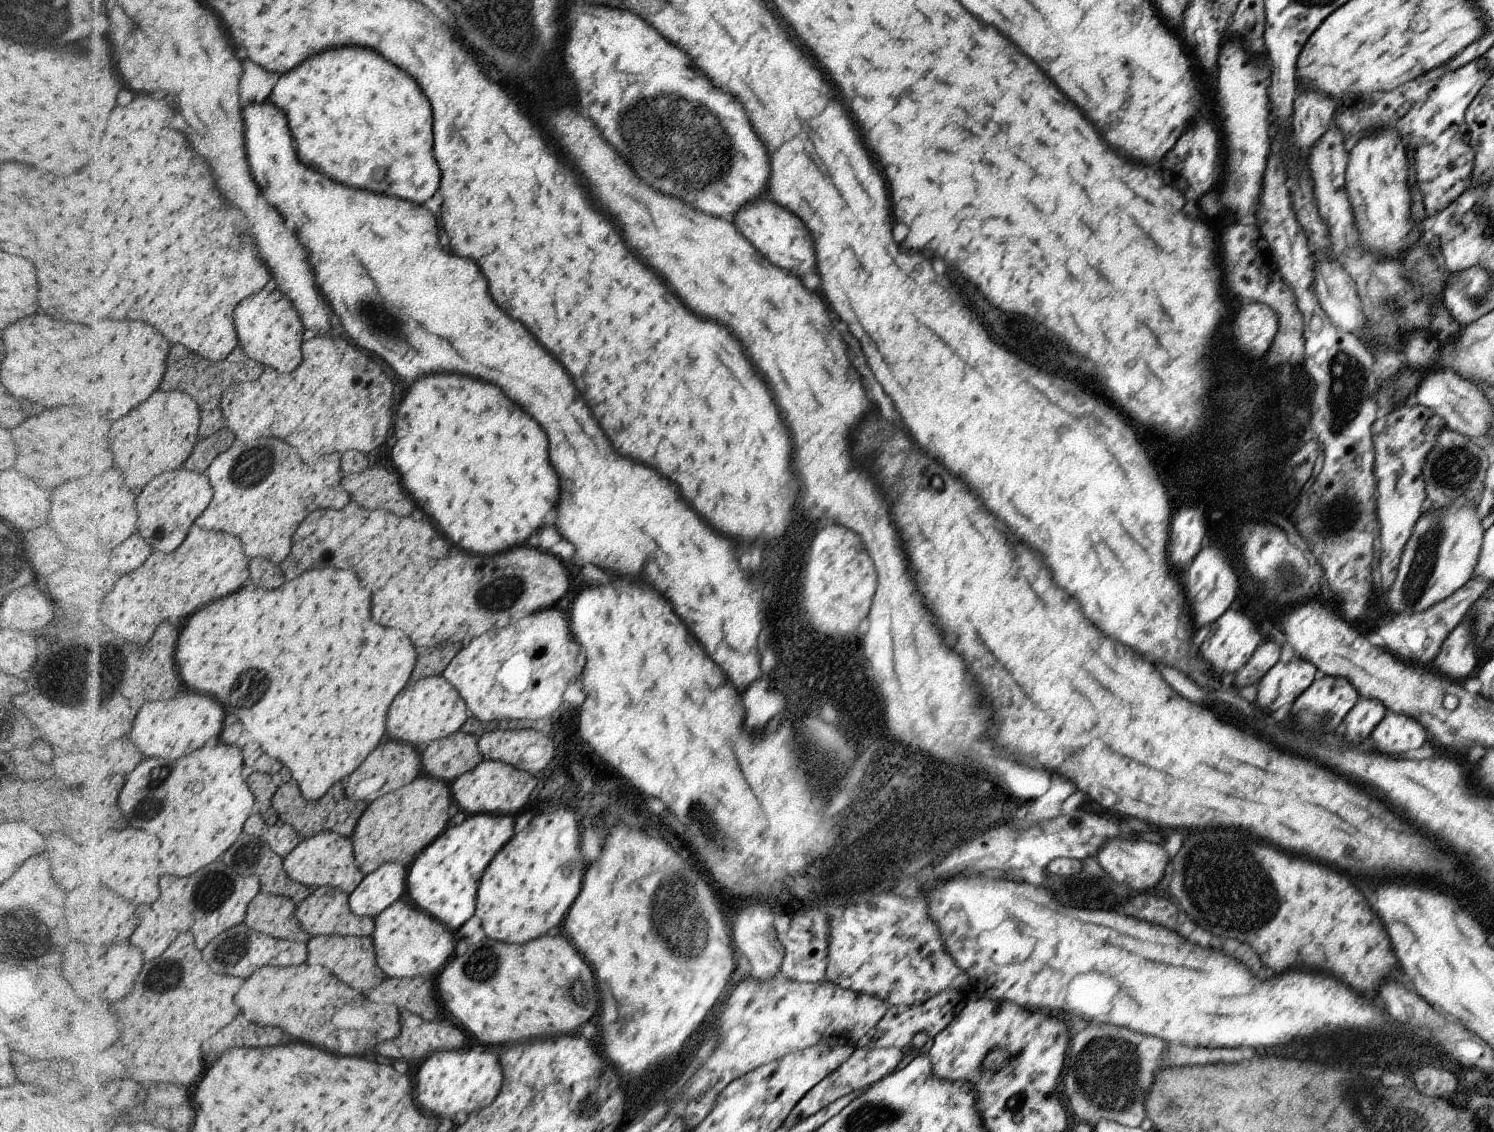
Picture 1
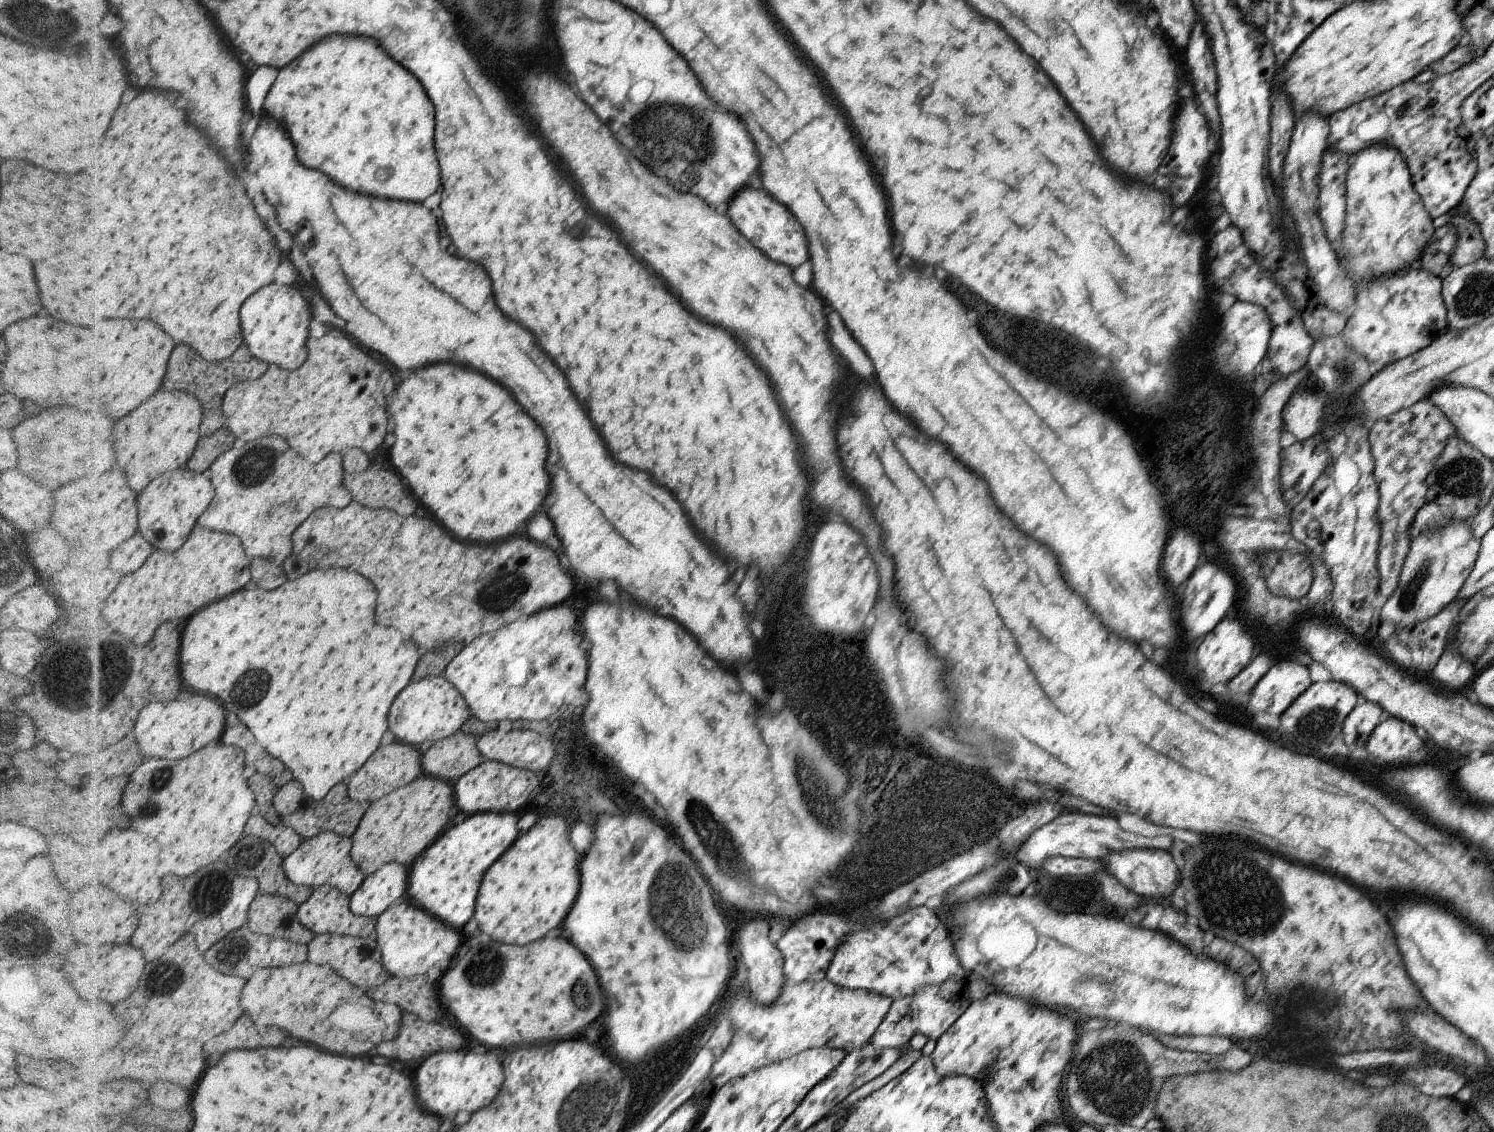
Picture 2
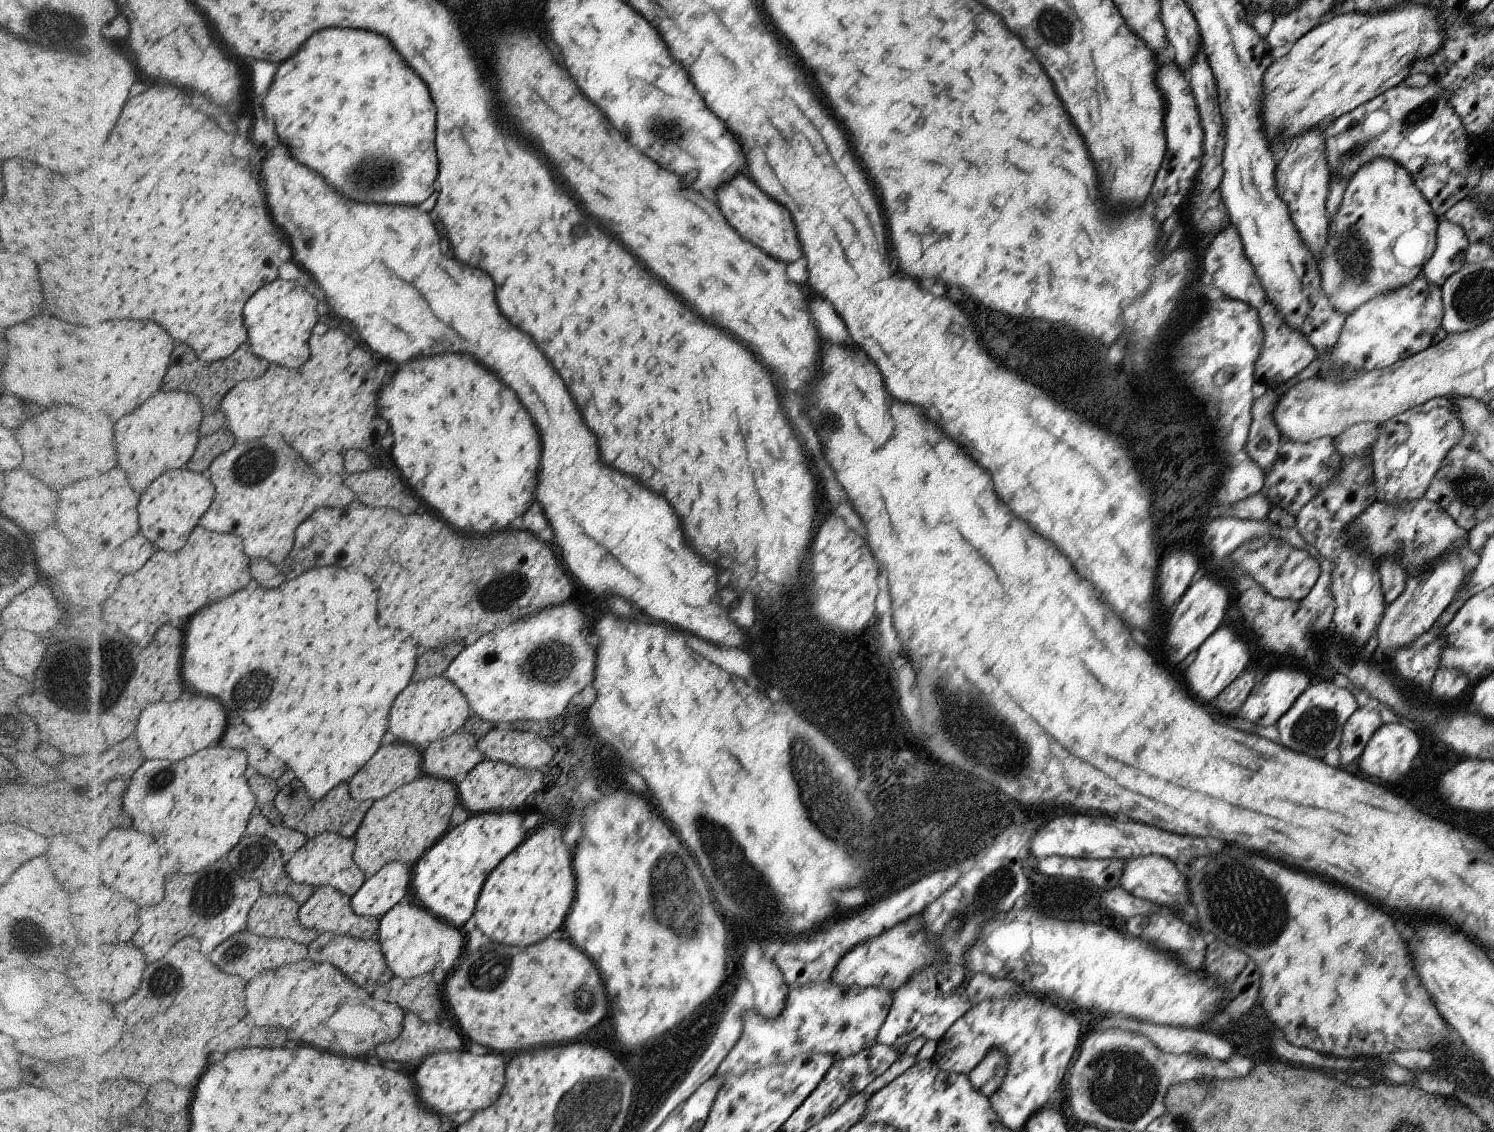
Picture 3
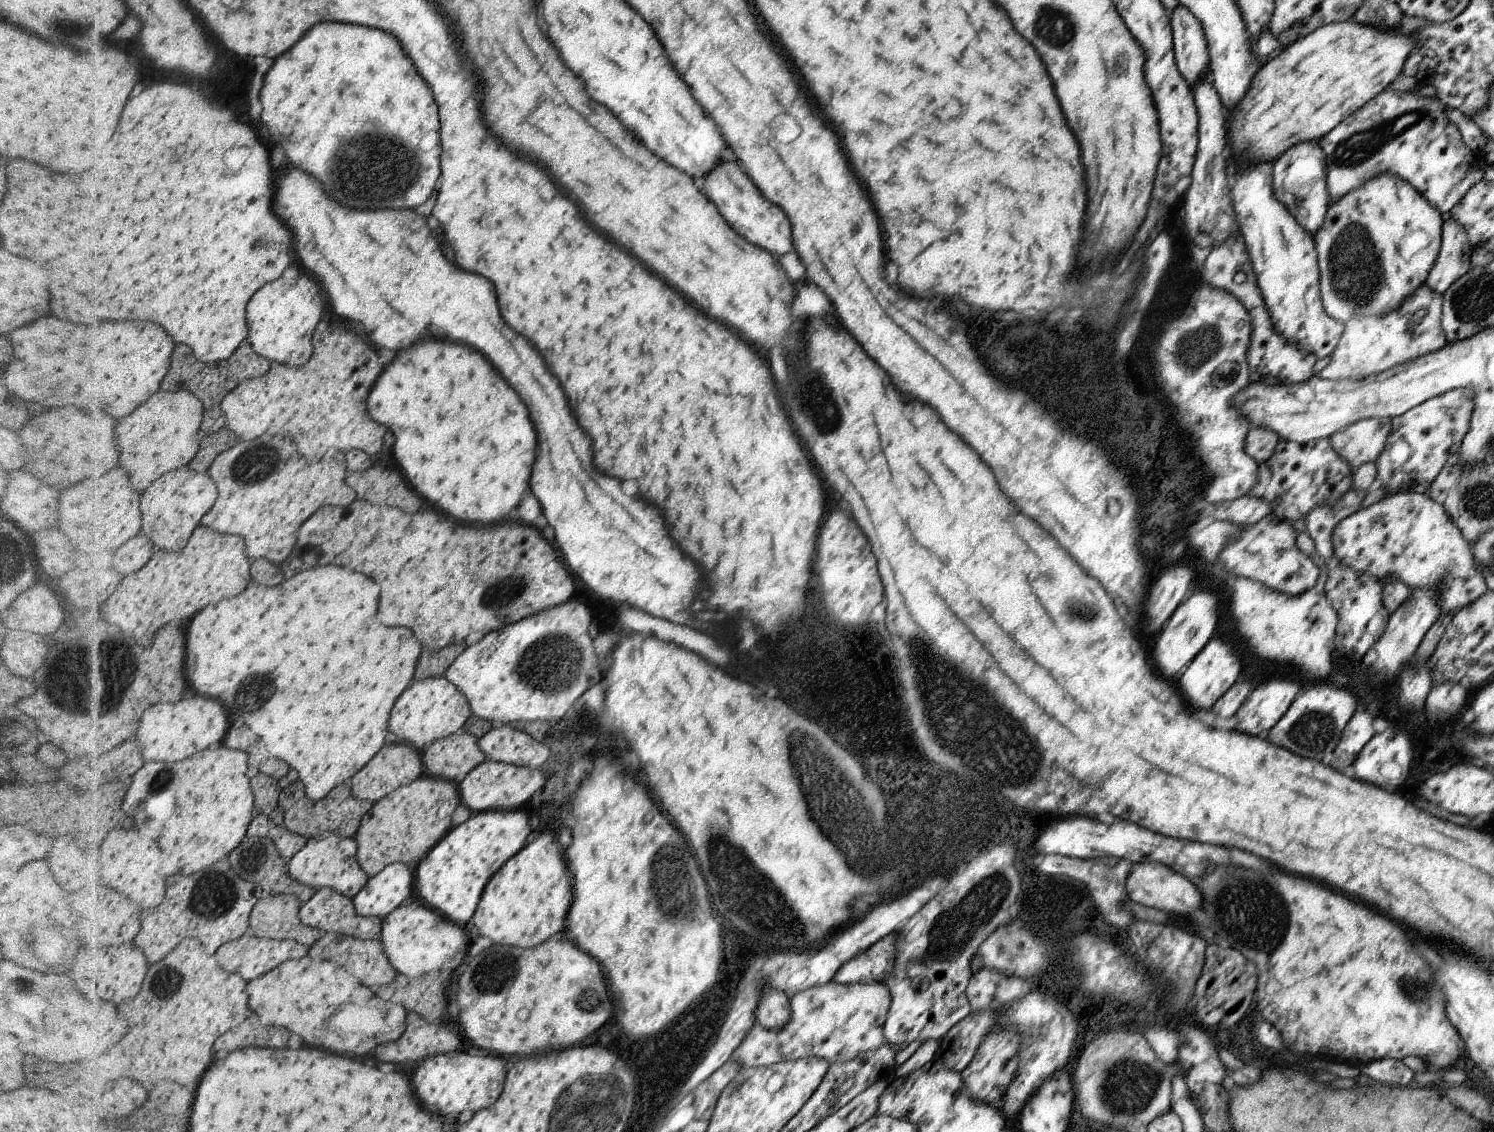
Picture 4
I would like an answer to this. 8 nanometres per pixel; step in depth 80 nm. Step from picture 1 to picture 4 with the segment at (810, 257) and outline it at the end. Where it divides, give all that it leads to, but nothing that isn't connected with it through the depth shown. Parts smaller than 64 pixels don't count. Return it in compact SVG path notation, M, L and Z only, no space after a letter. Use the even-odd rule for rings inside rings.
M722 162L714 166L714 170L710 170L704 178L704 192L710 200L714 200L714 204L718 204L718 208L722 208L722 216L726 216L726 220L730 220L730 224L746 236L746 240L754 240L754 244L774 252L776 256L792 250L792 230L786 214L762 196L750 176L746 176L736 162Z

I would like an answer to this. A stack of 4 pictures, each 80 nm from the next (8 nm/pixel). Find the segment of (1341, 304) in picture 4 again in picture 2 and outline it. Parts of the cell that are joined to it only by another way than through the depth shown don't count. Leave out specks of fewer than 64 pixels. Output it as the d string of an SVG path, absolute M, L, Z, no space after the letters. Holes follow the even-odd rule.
M1374 145L1360 151L1351 161L1345 182L1345 225L1335 255L1357 298L1361 287L1370 285L1374 278L1406 272L1422 256L1436 228L1414 190L1406 161L1395 148Z

